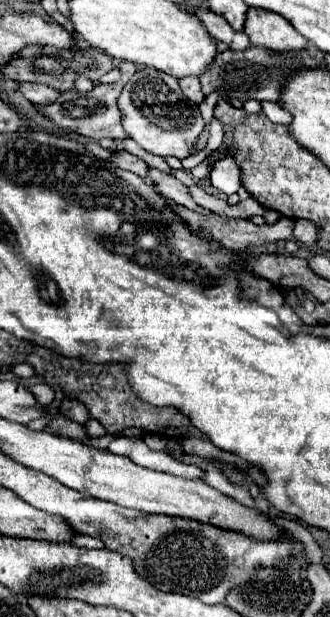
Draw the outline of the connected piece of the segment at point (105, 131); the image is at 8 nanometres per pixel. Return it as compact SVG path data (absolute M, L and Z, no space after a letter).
M121 62L117 68L121 70L121 78L115 84L99 84L87 94L79 94L77 90L61 92L59 98L53 104L37 106L37 112L41 116L45 116L47 120L55 122L57 126L61 126L63 130L77 132L77 134L93 138L93 140L125 138L127 134L125 134L125 130L121 126L121 114L119 114L119 108L117 108L117 96L121 94L125 82L129 82L129 78L135 74L135 66L131 62Z

